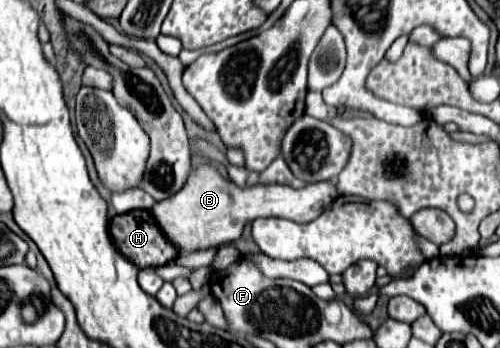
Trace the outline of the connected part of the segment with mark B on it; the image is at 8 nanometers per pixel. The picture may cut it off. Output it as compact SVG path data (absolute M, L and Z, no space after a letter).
M197 163L187 177L187 183L175 195L157 201L151 213L155 215L159 227L179 251L197 251L209 247L221 247L237 241L247 223L257 217L283 217L295 223L309 223L317 219L325 205L337 197L335 185L331 181L311 183L301 189L287 185L251 185L239 187L229 177L221 175L217 167L207 163Z

